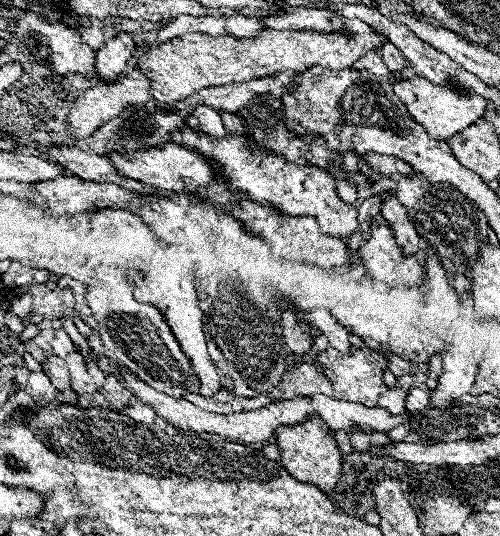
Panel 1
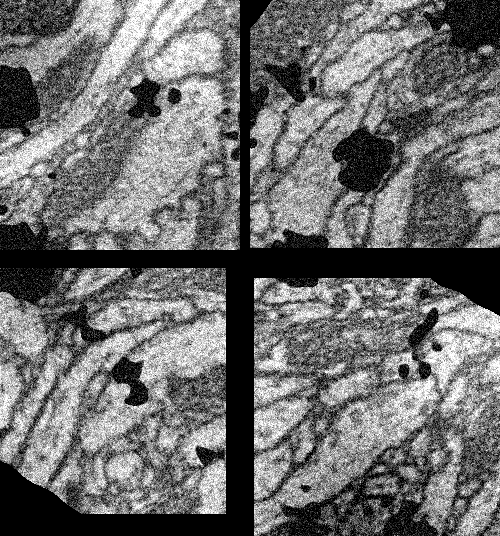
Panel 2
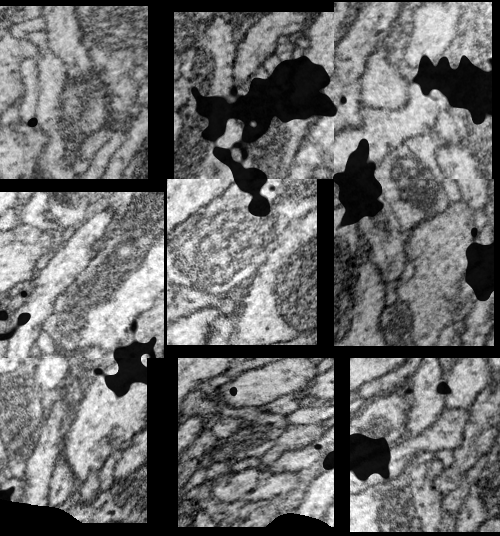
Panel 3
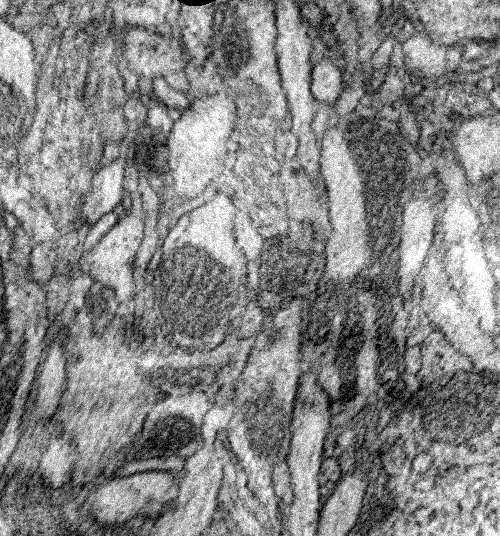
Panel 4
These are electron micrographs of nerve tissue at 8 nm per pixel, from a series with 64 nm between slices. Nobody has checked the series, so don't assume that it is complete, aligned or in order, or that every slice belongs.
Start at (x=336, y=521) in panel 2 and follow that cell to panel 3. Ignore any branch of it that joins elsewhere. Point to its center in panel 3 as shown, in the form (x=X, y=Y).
(x=188, y=299)

